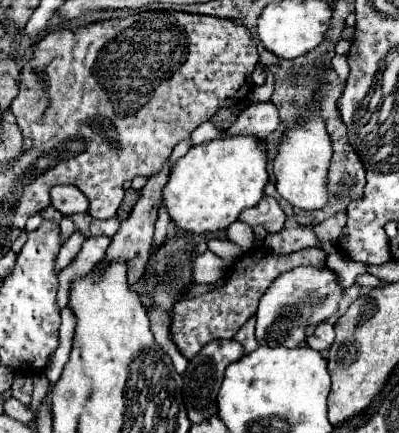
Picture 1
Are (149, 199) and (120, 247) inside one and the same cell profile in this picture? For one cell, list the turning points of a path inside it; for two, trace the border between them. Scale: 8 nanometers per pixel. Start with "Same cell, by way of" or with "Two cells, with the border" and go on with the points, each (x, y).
Same cell, by way of (120, 244)

